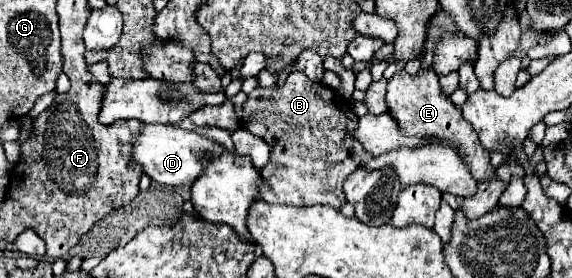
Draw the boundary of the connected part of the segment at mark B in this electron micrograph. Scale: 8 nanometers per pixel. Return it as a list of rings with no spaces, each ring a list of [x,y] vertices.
[[[292,72],[284,86],[276,88],[256,88],[248,94],[244,104],[244,128],[258,138],[266,140],[272,148],[270,162],[260,170],[264,184],[260,190],[262,200],[268,204],[286,204],[286,206],[316,206],[328,204],[332,208],[342,208],[346,204],[342,182],[348,174],[352,174],[362,162],[360,158],[366,154],[364,146],[352,136],[358,128],[358,118],[350,106],[342,102],[336,90],[312,82],[304,72]]]

